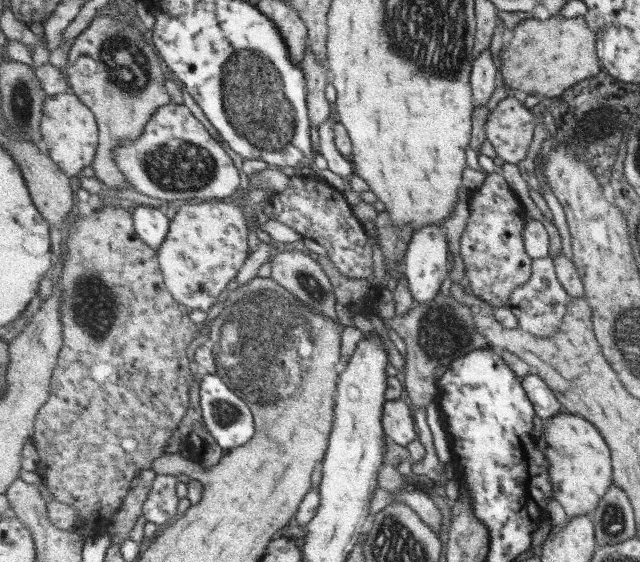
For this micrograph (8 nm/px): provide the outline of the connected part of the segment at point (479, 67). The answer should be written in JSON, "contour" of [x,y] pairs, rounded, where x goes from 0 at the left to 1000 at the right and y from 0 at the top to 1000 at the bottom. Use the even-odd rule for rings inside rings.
{"contour":[[[763,85],[741,109],[738,155],[742,190],[759,187],[769,173],[772,158],[781,144],[781,123],[769,105],[769,91]]]}

